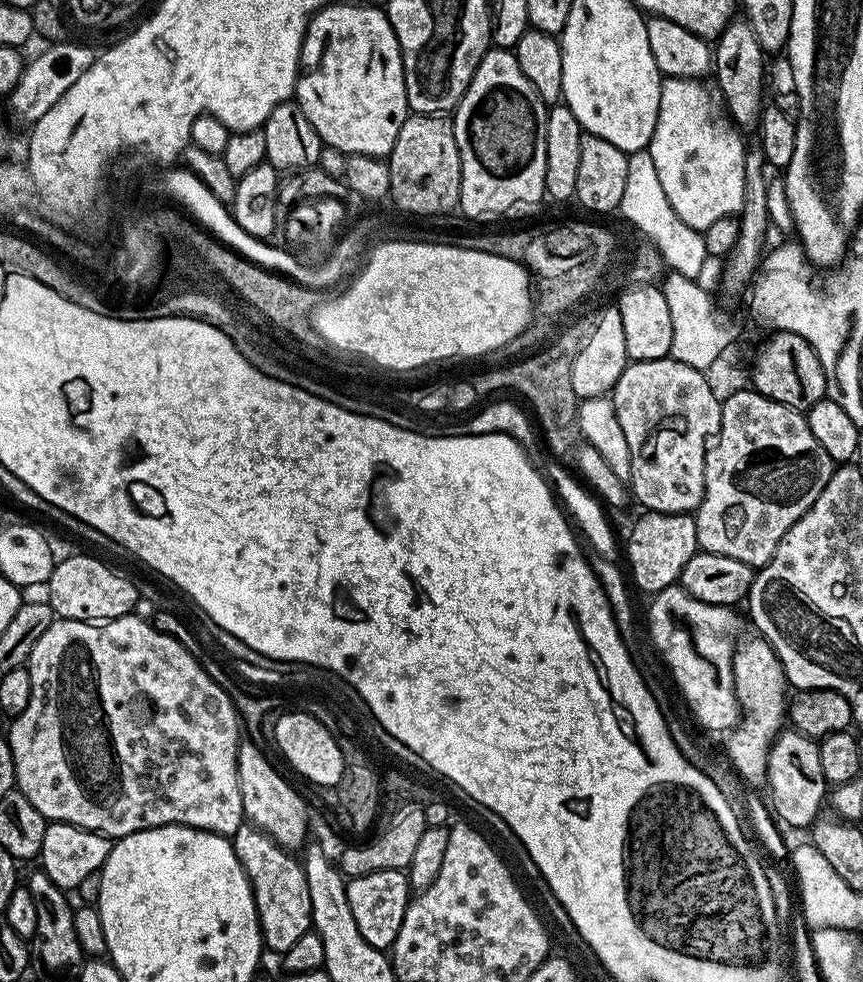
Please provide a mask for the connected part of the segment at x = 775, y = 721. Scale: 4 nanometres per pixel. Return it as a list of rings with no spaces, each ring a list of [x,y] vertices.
[[[752,634],[749,640],[741,639],[732,654],[732,673],[736,696],[743,708],[739,724],[727,733],[726,755],[732,769],[745,785],[763,785],[768,779],[768,755],[772,743],[786,724],[786,705],[790,700],[790,685],[784,673],[784,664],[767,640]]]

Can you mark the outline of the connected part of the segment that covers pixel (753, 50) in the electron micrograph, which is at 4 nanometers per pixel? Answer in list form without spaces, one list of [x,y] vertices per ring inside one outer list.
[[[733,18],[722,30],[722,34],[714,41],[714,77],[720,92],[724,95],[724,104],[728,107],[731,123],[737,129],[755,129],[760,123],[760,114],[766,107],[764,101],[764,60],[766,53],[758,46],[758,38],[754,38],[754,30],[750,30],[747,20]]]

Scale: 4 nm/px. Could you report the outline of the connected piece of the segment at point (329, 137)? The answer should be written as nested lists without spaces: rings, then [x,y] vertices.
[[[329,2],[311,16],[300,51],[294,100],[327,147],[337,148],[350,156],[366,154],[387,158],[398,138],[398,130],[402,130],[410,115],[404,85],[404,63],[387,11],[383,7],[371,8],[368,4]]]

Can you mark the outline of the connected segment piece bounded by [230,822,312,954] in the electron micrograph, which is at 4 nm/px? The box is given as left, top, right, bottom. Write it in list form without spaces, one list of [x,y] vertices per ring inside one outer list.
[[[251,822],[241,824],[230,839],[234,854],[252,887],[264,947],[269,953],[282,954],[312,928],[310,886],[306,886],[304,865],[297,857],[296,860],[292,857],[295,855],[289,849],[274,842],[274,838]]]

